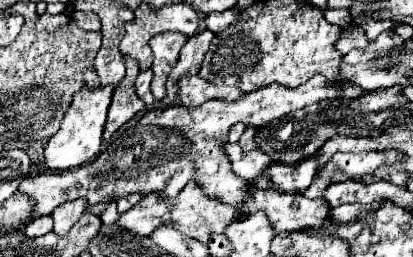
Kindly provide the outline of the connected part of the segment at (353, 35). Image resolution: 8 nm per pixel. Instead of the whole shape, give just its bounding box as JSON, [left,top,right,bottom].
[336,27,368,55]

